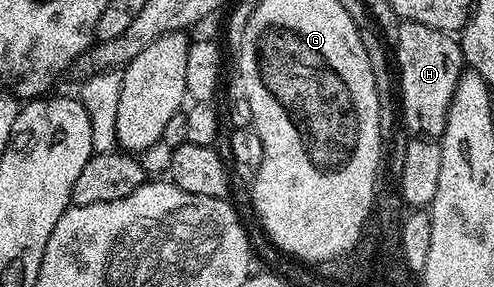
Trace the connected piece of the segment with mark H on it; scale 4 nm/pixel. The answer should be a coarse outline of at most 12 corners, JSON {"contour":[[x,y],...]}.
{"contour":[[399,23],[403,125],[438,138],[465,67],[461,43]]}

